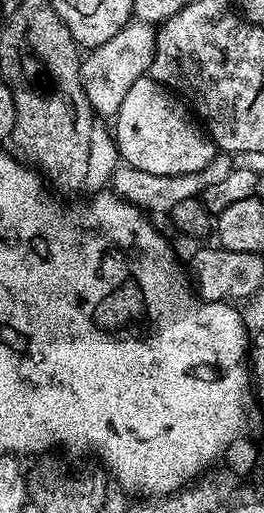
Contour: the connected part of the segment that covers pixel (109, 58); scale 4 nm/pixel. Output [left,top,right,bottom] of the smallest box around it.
[81,20,157,115]

